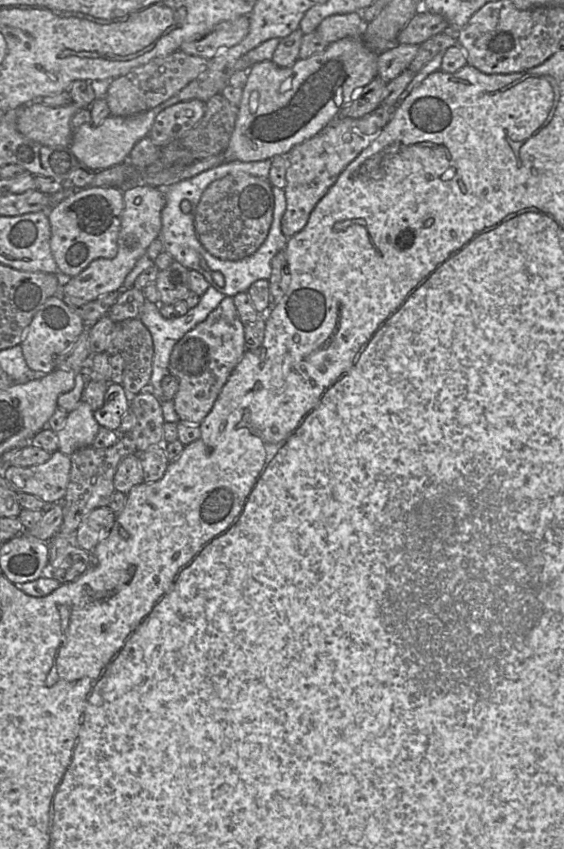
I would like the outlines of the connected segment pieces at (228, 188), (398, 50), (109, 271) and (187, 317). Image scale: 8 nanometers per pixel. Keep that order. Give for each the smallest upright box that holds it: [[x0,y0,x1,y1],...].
[[194,172,274,261],[378,44,419,83],[59,185,166,301],[139,286,226,401]]

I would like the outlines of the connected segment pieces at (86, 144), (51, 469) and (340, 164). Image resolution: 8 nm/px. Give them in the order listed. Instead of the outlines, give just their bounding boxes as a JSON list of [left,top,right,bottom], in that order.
[[70,108,158,172],[4,451,70,503],[281,105,396,238]]

